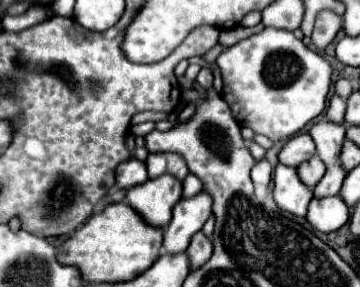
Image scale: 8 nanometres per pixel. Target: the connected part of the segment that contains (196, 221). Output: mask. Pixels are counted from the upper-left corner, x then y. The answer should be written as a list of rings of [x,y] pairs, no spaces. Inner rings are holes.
[[[200,192],[192,198],[180,200],[174,206],[172,220],[164,230],[164,242],[162,242],[162,248],[168,254],[186,252],[192,236],[210,218],[210,204],[212,204],[210,196],[206,196],[206,192]]]

